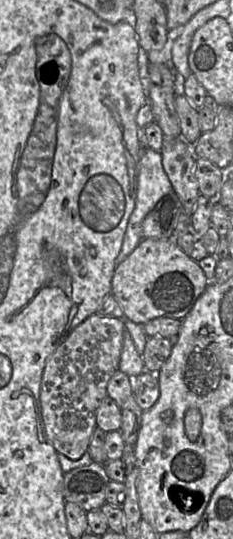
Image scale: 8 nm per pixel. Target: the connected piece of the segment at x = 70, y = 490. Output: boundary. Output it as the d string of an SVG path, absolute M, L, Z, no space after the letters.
M92 462L63 474L65 503L73 502L86 512L100 509L105 503L108 478L104 465Z

